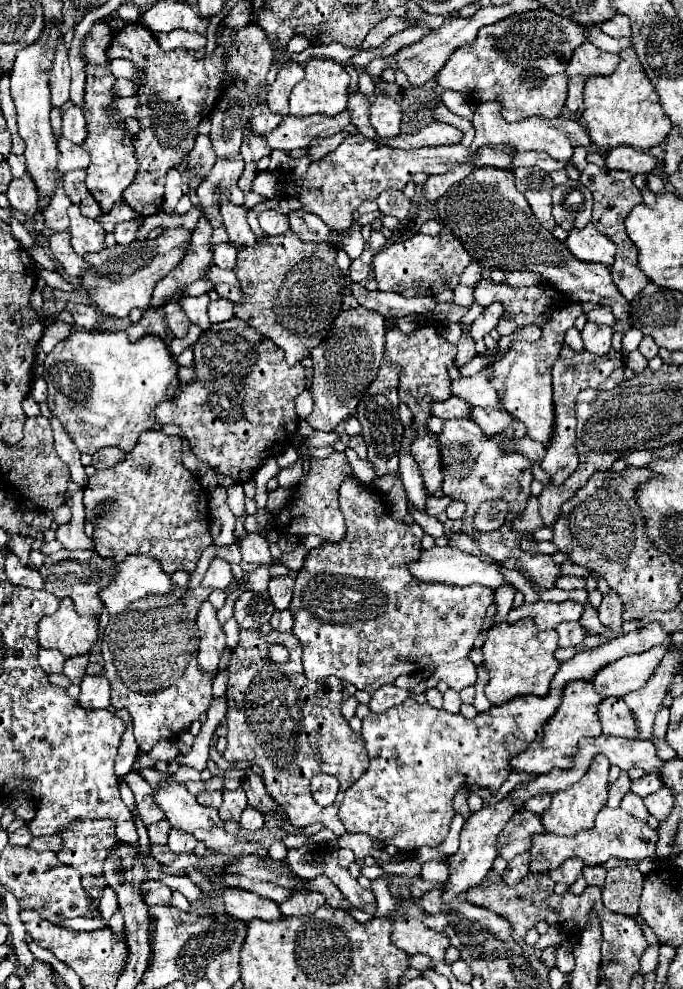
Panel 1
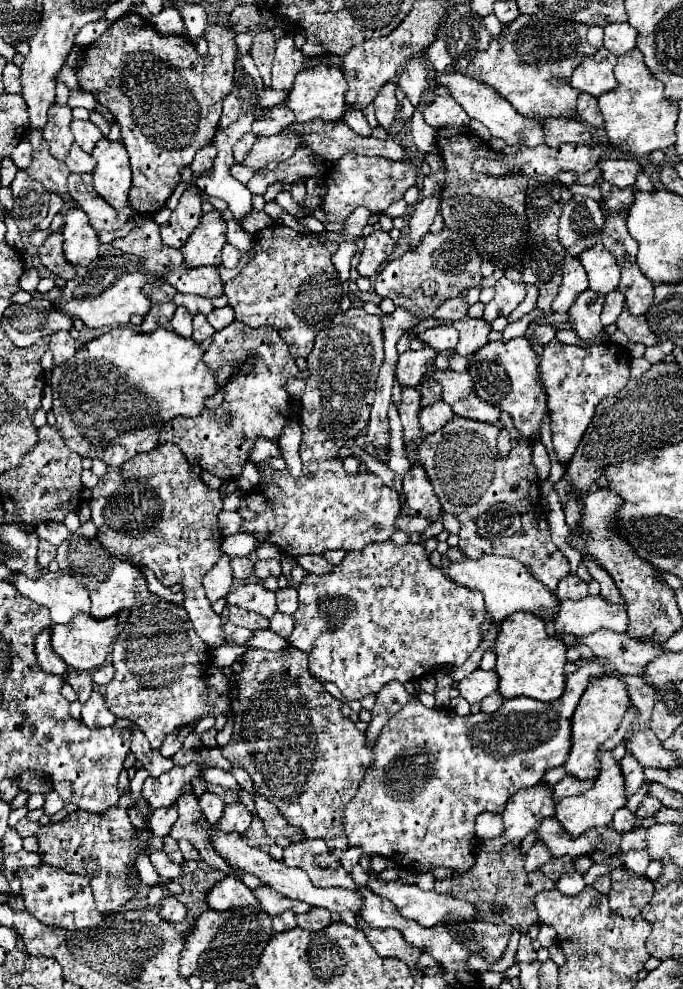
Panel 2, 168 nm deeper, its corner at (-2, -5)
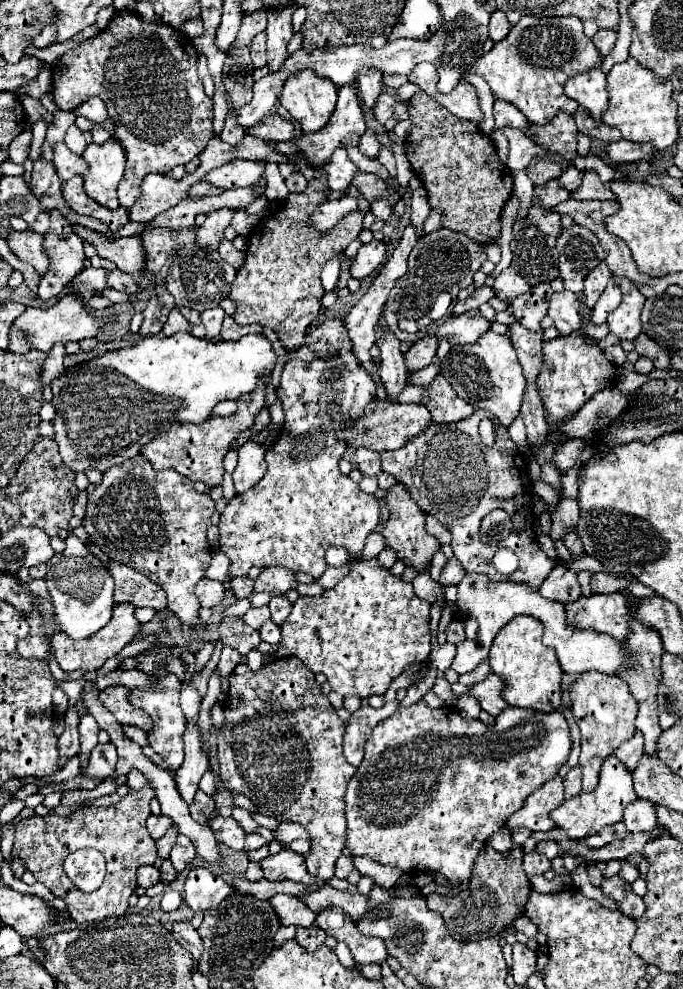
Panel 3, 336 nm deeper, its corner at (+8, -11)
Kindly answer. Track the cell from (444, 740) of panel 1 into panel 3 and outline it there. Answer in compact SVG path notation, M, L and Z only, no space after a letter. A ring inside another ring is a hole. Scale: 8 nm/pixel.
M417 701L415 705L397 711L395 715L391 715L389 719L383 719L375 731L371 733L371 737L365 743L365 757L361 761L361 765L357 767L357 773L351 777L349 785L347 785L347 809L345 809L345 817L347 817L347 841L345 847L355 855L355 857L371 857L373 861L381 863L381 865L389 865L389 867L397 867L405 873L413 873L413 871L429 871L429 873L443 873L451 883L469 883L471 879L471 869L473 863L479 855L479 851L483 851L486 847L486 840L489 835L493 835L495 831L499 831L507 817L511 813L515 813L521 805L523 799L533 793L535 789L539 789L545 781L553 779L559 771L559 767L567 761L571 753L571 735L569 735L569 725L563 717L561 711L551 711L551 713L539 713L533 709L519 709L519 707L507 707L503 709L497 717L495 723L489 727L483 721L475 719L463 719L455 707L439 707L439 709L431 709L427 707L423 701Z

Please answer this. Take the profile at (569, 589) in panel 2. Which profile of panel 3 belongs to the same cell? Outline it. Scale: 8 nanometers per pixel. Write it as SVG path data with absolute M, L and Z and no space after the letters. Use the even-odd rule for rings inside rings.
M561 563L555 565L555 569L551 571L551 575L543 581L543 587L539 589L539 593L545 599L559 601L563 605L581 597L577 575L571 569L567 569L565 565L561 565Z

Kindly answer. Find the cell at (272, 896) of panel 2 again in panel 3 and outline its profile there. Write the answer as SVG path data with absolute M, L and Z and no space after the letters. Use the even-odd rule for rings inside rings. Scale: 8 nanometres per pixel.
M275 895L269 899L273 911L279 917L281 925L295 925L295 927L311 927L315 923L315 913L299 903L299 899L291 897L291 895Z

